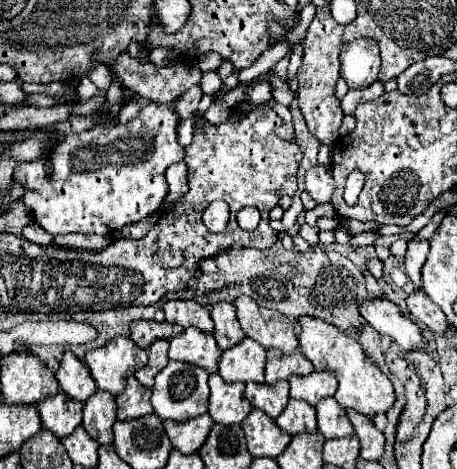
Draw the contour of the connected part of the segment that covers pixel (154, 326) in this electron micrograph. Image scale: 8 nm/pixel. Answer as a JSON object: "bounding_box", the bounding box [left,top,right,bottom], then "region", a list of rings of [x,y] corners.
{"bounding_box":[131,321,183,349],"region":[[[133,321],[131,323],[131,339],[141,347],[141,349],[149,349],[153,341],[157,339],[173,339],[175,335],[183,333],[183,327],[173,325],[173,323],[159,323],[159,321]]]}

